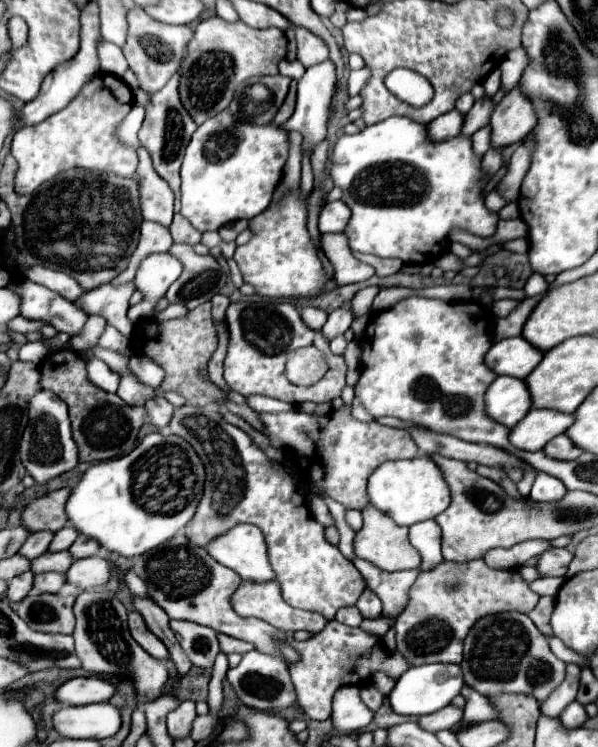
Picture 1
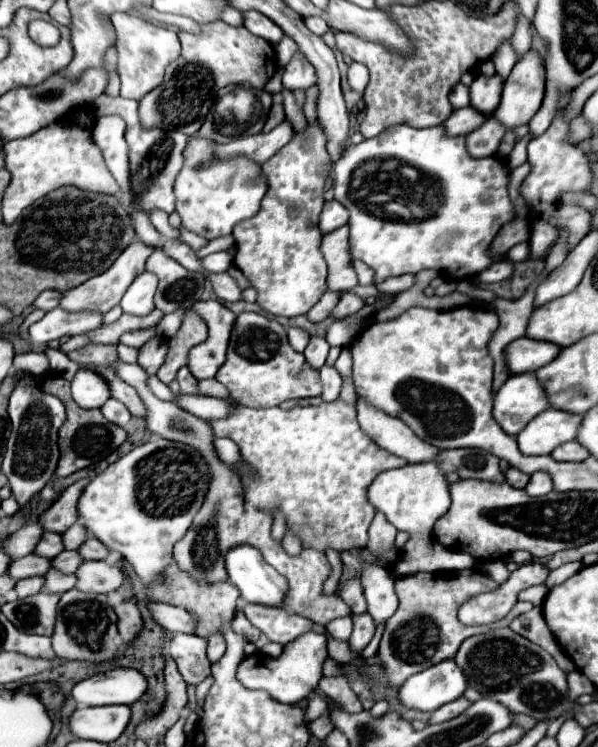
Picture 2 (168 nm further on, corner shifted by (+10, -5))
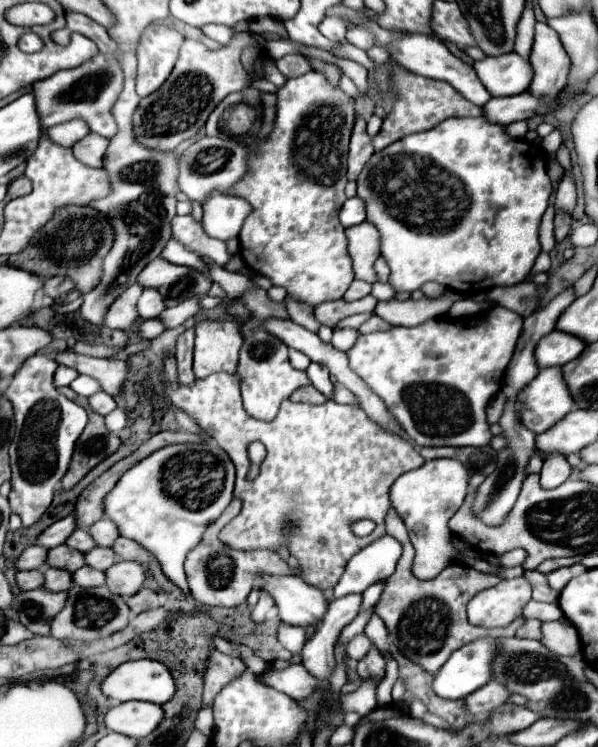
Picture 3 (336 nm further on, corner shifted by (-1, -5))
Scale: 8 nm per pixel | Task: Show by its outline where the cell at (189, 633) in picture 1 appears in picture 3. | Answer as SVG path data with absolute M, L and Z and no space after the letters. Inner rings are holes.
M212 651L208 659L208 669L204 675L204 695L202 695L202 707L208 707L214 703L214 697L232 681L236 675L242 675L246 671L246 665L240 659L228 657L220 651Z

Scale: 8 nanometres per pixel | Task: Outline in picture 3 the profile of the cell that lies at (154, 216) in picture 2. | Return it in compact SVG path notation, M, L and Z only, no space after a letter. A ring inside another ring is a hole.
M176 215L172 219L172 233L174 233L174 239L178 239L190 251L194 251L198 255L208 255L218 265L226 265L228 261L234 259L234 255L228 251L226 243L208 237L202 223L194 221L192 215L184 215L184 217Z

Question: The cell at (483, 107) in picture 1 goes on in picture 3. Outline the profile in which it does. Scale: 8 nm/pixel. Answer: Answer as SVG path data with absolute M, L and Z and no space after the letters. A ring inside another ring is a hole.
M510 51L508 55L496 55L496 57L484 57L482 61L474 61L474 71L478 79L484 83L484 87L492 93L492 97L510 97L526 91L532 83L532 65L528 59L520 57L518 53Z

